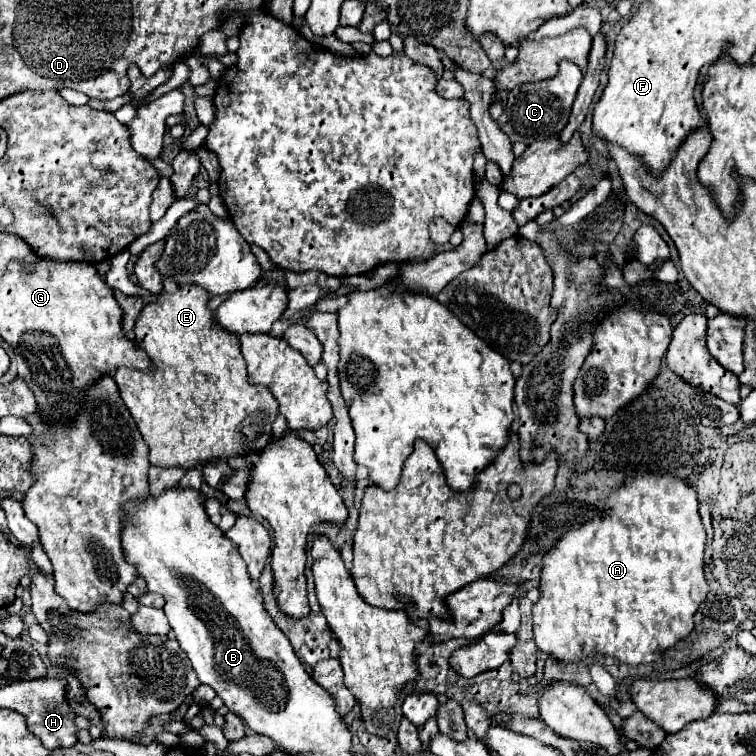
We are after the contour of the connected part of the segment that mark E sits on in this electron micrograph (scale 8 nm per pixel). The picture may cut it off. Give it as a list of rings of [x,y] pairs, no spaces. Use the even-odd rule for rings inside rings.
[[[196,285],[180,287],[176,293],[160,293],[156,303],[142,309],[134,325],[134,341],[148,353],[156,371],[140,373],[120,367],[114,373],[120,397],[150,447],[150,463],[154,467],[178,467],[190,471],[194,467],[202,469],[206,463],[216,459],[258,459],[272,439],[272,423],[278,415],[278,403],[268,387],[252,385],[248,381],[238,337],[214,325],[212,311],[206,307],[208,297],[210,295]]]

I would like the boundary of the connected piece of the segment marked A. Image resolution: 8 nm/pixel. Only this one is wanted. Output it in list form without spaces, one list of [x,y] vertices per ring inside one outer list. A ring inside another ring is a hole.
[[[647,472],[636,475],[634,479],[628,479],[618,491],[610,495],[606,503],[606,515],[602,519],[592,519],[578,529],[570,529],[558,539],[556,547],[546,553],[542,579],[540,579],[540,599],[534,603],[534,609],[532,609],[536,647],[560,663],[588,661],[592,659],[592,655],[610,655],[612,659],[616,659],[616,663],[624,663],[624,665],[654,663],[658,657],[662,657],[664,651],[680,643],[694,629],[692,617],[698,611],[700,603],[706,599],[710,589],[704,577],[704,547],[706,547],[706,533],[698,515],[698,499],[696,499],[696,493],[684,481],[672,475],[660,474],[660,472]]]

